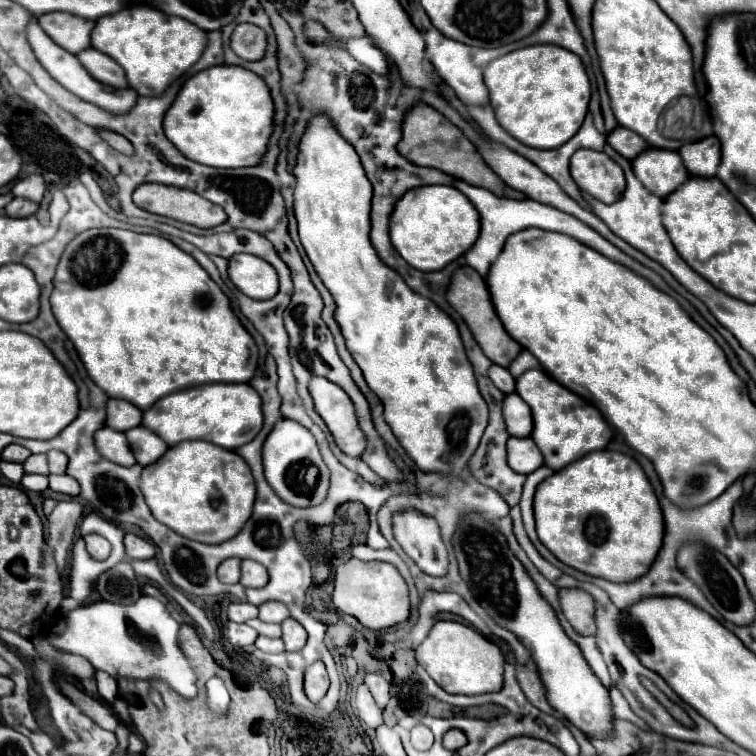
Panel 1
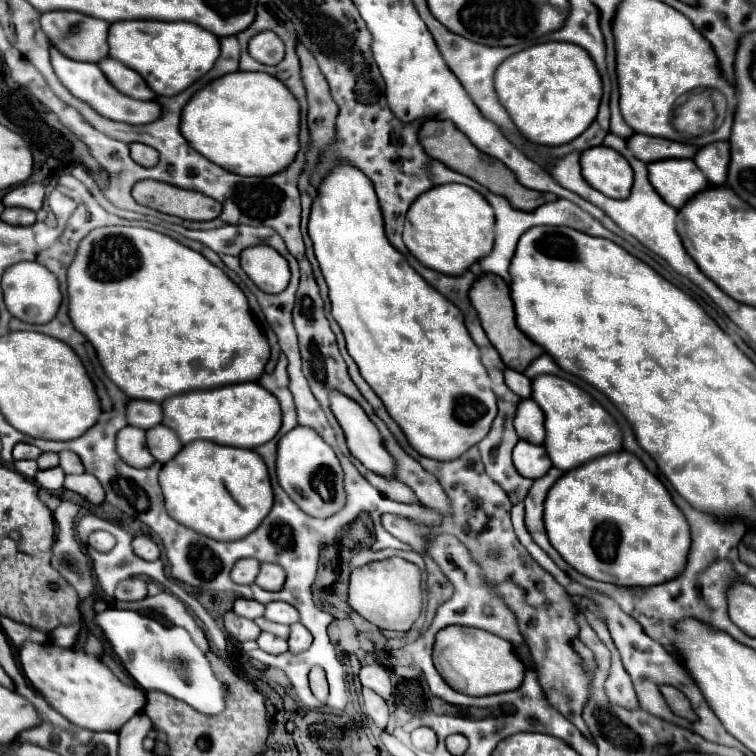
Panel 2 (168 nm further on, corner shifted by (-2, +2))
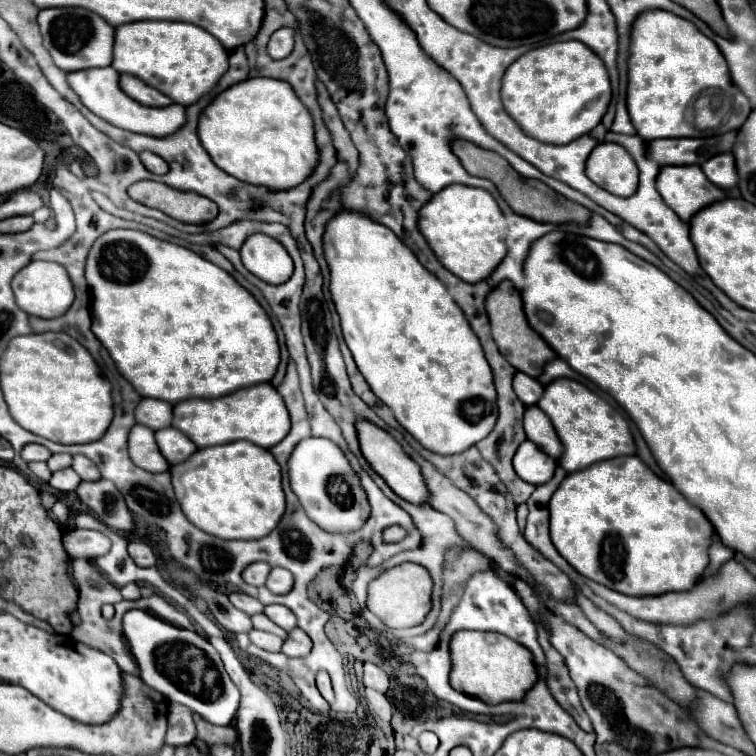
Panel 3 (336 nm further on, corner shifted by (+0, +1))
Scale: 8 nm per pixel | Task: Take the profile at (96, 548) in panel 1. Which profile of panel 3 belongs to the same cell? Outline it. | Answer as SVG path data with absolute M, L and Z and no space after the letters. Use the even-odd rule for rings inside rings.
M74 529L64 537L64 547L70 557L82 557L82 559L96 559L110 549L110 541L100 531L90 529Z

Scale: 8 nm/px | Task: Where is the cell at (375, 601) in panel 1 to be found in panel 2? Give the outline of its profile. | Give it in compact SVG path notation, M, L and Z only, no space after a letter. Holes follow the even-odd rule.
M388 558L358 568L350 576L348 604L378 628L408 632L422 612L422 574L420 568L402 558Z

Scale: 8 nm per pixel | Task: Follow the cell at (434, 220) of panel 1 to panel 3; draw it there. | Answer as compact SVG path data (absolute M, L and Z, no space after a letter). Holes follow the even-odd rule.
M448 185L434 193L432 201L422 205L418 213L418 229L436 259L468 283L486 279L506 255L506 221L494 197L484 189Z

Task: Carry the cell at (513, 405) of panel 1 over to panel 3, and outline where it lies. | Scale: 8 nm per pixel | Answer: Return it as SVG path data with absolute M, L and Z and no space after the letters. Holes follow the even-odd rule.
M536 405L526 407L524 431L526 431L526 437L532 443L536 443L544 453L558 459L562 449L560 439L556 437L556 431L552 429L552 423L548 421L548 417L544 417L544 411L540 411Z

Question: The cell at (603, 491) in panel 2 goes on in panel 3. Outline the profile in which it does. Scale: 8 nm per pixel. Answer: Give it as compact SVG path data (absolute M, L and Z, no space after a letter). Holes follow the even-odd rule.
M636 455L614 457L566 475L550 503L550 537L558 553L586 579L602 583L626 595L662 595L666 591L688 591L708 565L712 525L704 513L690 505L672 483L654 475Z

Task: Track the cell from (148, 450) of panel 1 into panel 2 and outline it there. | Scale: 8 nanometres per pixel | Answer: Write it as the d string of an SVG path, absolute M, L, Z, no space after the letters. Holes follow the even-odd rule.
M158 424L146 432L146 444L150 454L154 454L160 464L166 464L182 450L182 442L176 432L166 428L164 424Z

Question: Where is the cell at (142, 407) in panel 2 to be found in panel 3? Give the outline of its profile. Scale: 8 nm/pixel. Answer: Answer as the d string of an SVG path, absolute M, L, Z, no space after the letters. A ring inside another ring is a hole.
M142 399L136 407L136 423L154 431L168 427L172 421L172 405L160 399Z

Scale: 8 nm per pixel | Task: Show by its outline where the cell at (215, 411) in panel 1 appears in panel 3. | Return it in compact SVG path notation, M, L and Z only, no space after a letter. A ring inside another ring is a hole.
M258 383L218 399L184 399L176 403L172 427L180 429L190 441L196 443L198 449L210 445L224 445L240 439L270 449L286 437L290 429L290 417L276 389L270 383Z

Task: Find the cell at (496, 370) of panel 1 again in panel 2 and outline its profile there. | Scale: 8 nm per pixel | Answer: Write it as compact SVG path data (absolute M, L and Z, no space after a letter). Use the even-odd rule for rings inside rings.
M506 370L506 386L516 392L520 398L530 398L532 396L532 380L516 370Z

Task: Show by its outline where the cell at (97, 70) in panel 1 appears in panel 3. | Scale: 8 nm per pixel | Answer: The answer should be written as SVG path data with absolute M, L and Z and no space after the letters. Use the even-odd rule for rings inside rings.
M128 73L120 75L120 87L124 89L124 93L128 93L128 97L132 97L134 101L148 105L148 107L166 107L172 103L170 97L166 97L158 89L146 85L142 79L128 75Z

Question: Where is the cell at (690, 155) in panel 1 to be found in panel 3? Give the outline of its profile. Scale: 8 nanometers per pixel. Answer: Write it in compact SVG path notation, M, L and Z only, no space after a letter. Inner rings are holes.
M718 153L716 157L710 157L704 165L704 175L714 183L720 185L720 189L730 189L736 187L738 175L736 175L736 165L734 165L734 155L732 153Z

